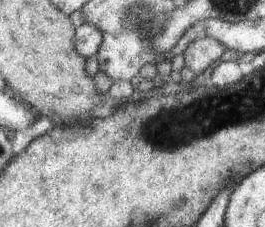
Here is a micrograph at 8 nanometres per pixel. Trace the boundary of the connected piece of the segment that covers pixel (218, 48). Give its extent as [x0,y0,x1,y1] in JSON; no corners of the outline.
[184,37,227,73]

